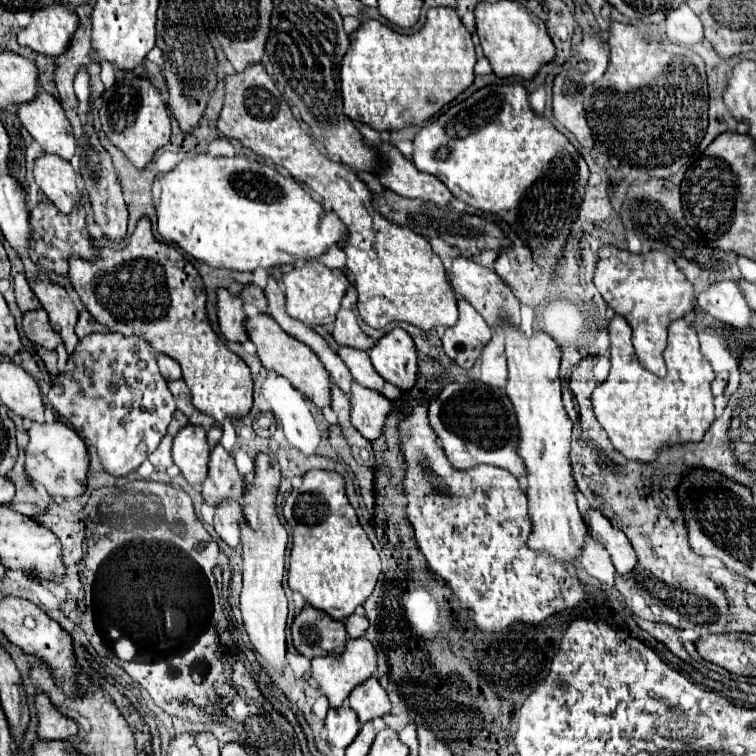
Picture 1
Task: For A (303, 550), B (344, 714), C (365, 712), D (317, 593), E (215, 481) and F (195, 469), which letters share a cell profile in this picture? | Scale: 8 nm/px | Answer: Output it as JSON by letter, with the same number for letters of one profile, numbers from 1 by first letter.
{"A":1,"B":2,"C":3,"D":1,"E":4,"F":5}

